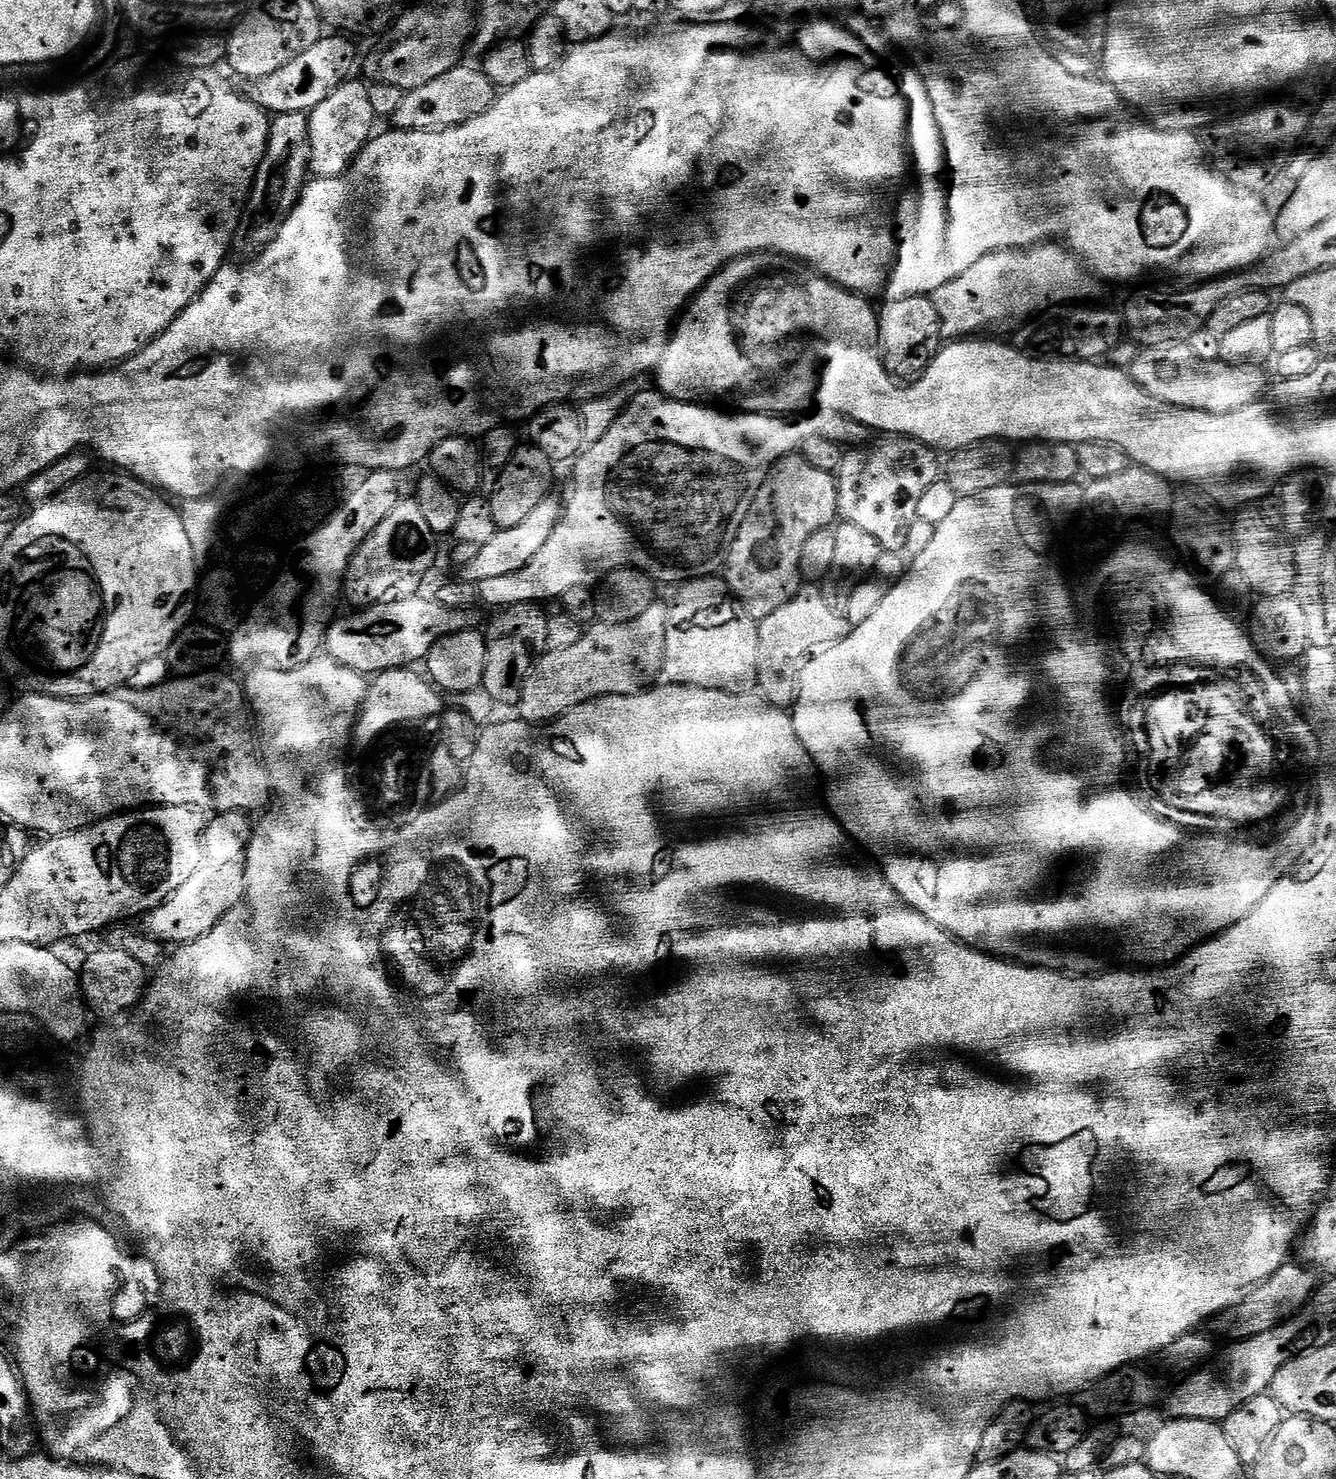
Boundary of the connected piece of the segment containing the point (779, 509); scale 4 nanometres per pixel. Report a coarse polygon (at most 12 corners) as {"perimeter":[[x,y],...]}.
{"perimeter":[[785,458],[722,569],[757,622],[800,591],[806,541],[838,520],[833,473]]}

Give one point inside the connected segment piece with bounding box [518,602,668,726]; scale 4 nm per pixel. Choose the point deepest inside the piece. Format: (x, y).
(611, 659)

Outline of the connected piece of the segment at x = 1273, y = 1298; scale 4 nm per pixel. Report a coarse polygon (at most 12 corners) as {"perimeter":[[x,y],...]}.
{"perimeter":[[1283,1264],[1215,1317],[1235,1342],[1266,1334],[1311,1302],[1318,1276]]}

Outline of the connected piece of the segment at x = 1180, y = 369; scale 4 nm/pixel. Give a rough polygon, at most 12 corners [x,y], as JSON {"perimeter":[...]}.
{"perimeter":[[1188,346],[1137,362],[1163,404],[1229,416],[1261,403],[1259,367]]}

